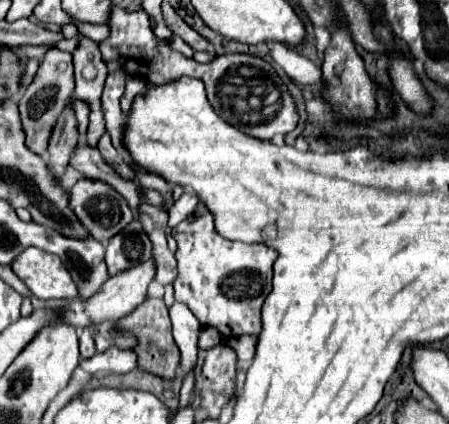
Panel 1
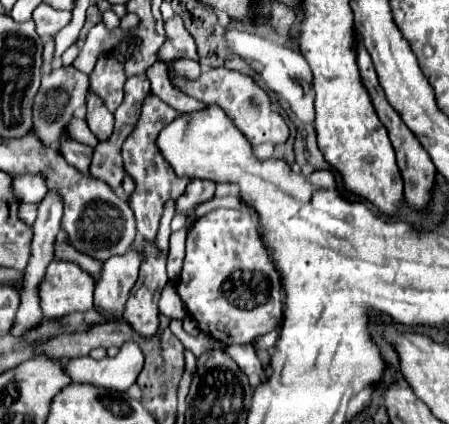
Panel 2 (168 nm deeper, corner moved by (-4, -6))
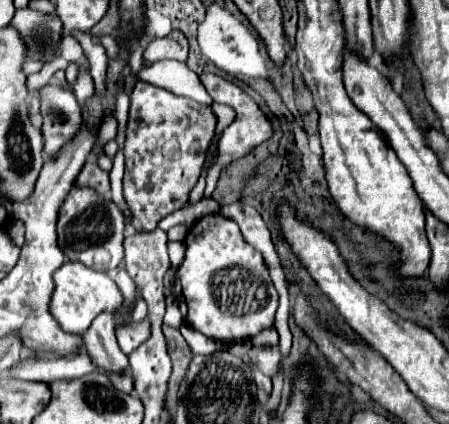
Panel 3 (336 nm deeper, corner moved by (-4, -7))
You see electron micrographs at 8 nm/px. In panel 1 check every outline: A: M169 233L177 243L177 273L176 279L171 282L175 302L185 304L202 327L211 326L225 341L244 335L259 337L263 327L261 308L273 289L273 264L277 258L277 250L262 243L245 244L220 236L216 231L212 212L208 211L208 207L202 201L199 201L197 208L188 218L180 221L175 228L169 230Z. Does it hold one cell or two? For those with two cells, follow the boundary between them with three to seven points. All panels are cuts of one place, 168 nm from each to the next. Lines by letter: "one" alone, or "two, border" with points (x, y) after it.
A: one

